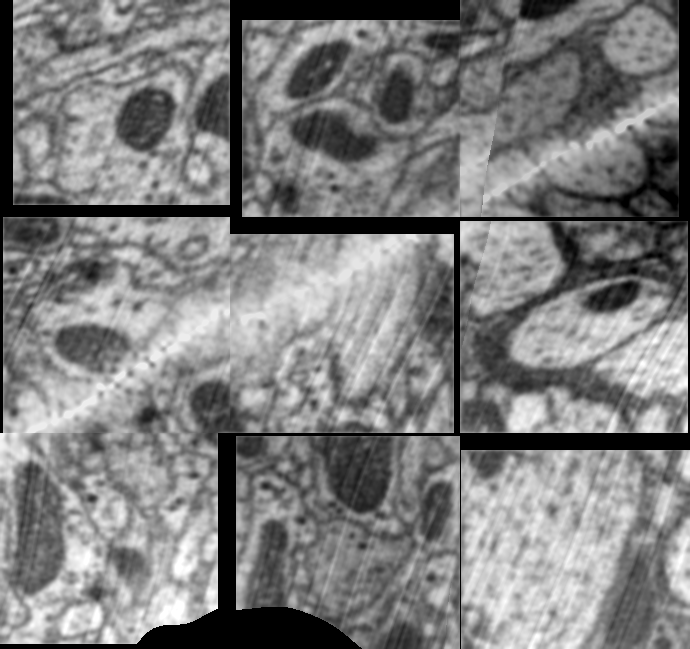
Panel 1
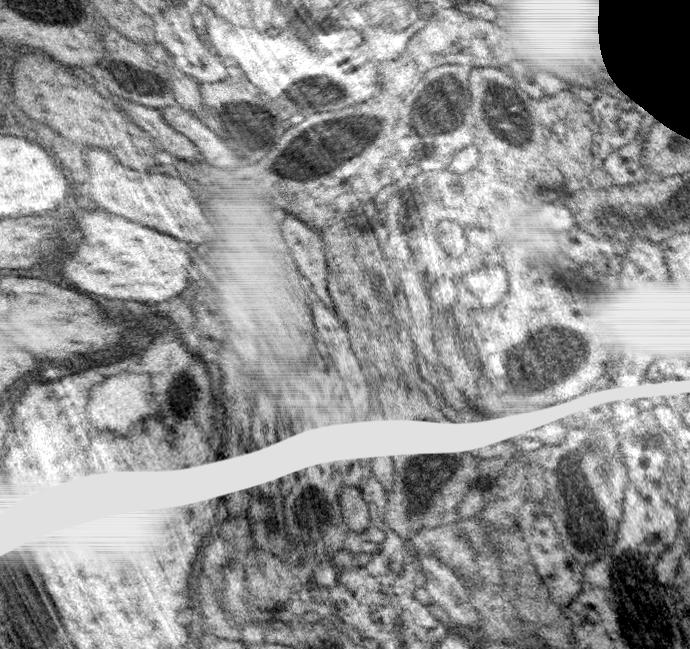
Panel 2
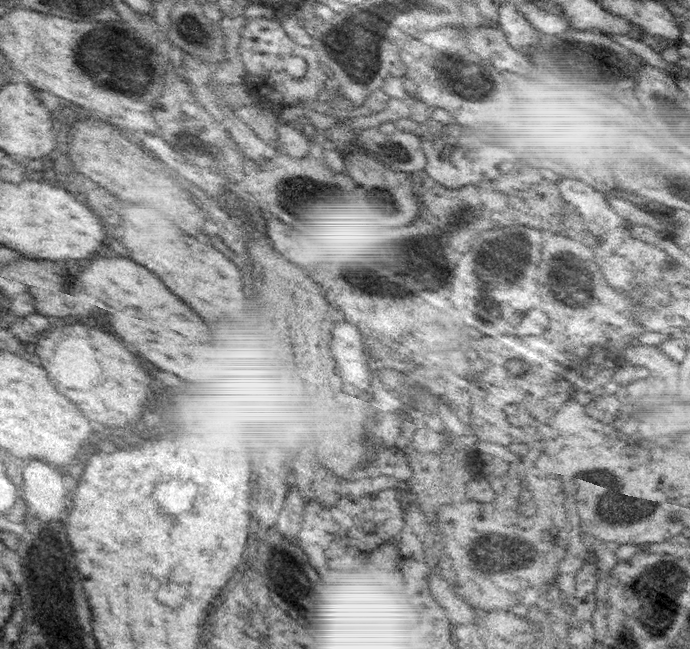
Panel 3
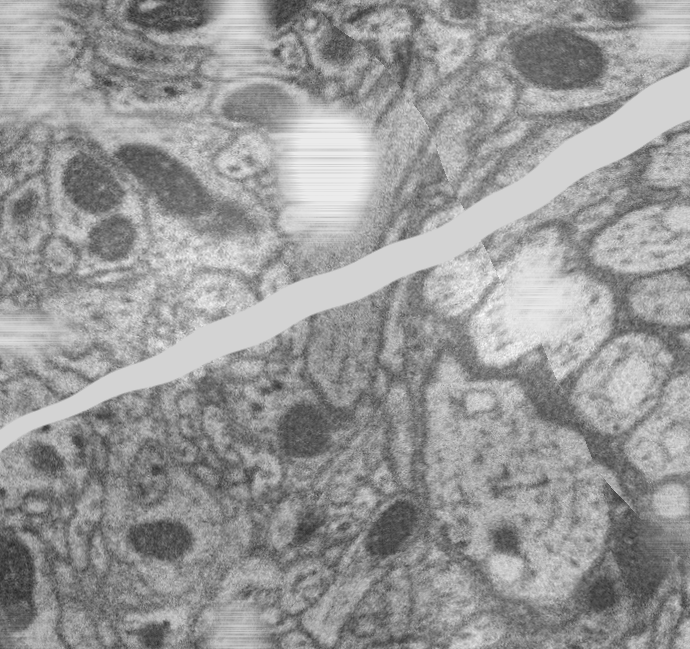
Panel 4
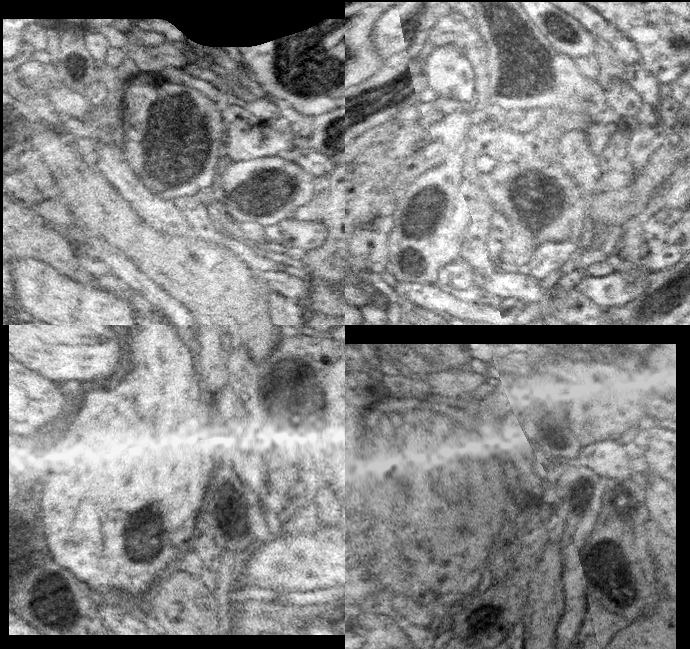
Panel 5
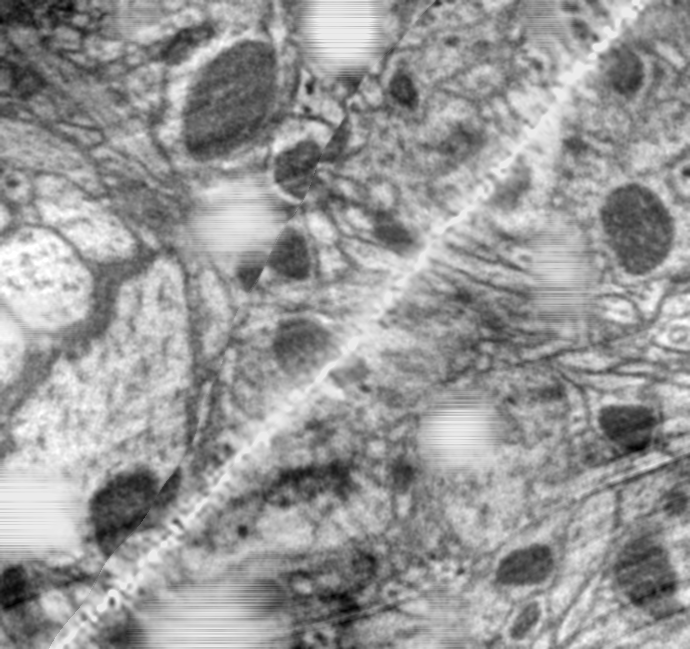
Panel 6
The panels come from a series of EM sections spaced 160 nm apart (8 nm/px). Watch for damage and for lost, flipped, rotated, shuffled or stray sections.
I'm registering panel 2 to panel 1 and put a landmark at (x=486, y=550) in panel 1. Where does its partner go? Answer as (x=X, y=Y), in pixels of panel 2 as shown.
(x=171, y=577)

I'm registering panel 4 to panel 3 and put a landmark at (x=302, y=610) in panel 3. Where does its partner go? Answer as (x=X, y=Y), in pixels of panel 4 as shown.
(x=362, y=586)

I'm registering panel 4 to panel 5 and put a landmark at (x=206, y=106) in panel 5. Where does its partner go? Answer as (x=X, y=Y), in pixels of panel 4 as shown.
(x=308, y=12)

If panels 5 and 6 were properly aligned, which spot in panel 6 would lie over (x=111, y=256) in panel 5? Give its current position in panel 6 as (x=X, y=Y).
(x=150, y=195)

